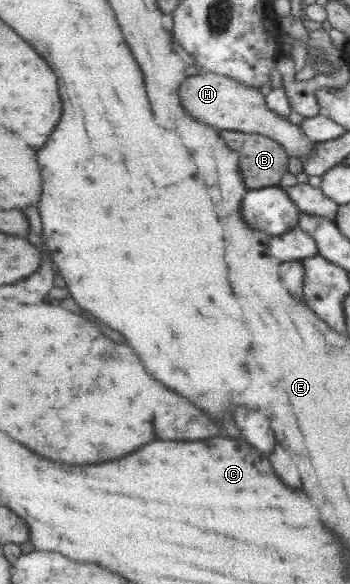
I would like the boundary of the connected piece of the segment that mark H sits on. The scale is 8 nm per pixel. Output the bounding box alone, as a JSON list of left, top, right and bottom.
[178,72,314,158]

